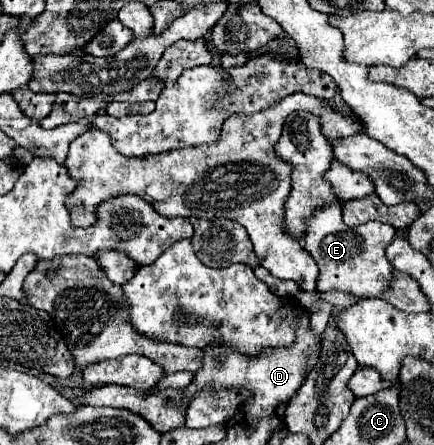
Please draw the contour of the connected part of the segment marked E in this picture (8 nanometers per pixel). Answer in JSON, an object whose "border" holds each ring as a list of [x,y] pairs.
{"border":[[[333,201],[327,207],[315,209],[307,219],[305,249],[319,265],[317,291],[339,289],[357,297],[377,297],[383,293],[393,277],[393,265],[385,257],[387,245],[395,239],[395,229],[387,223],[369,221],[359,227],[349,227],[341,219],[341,203]]]}

